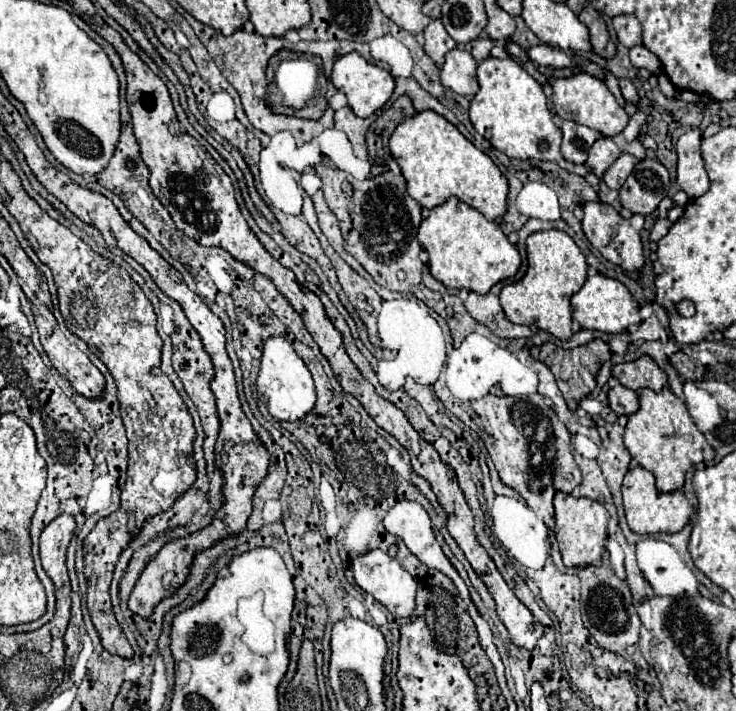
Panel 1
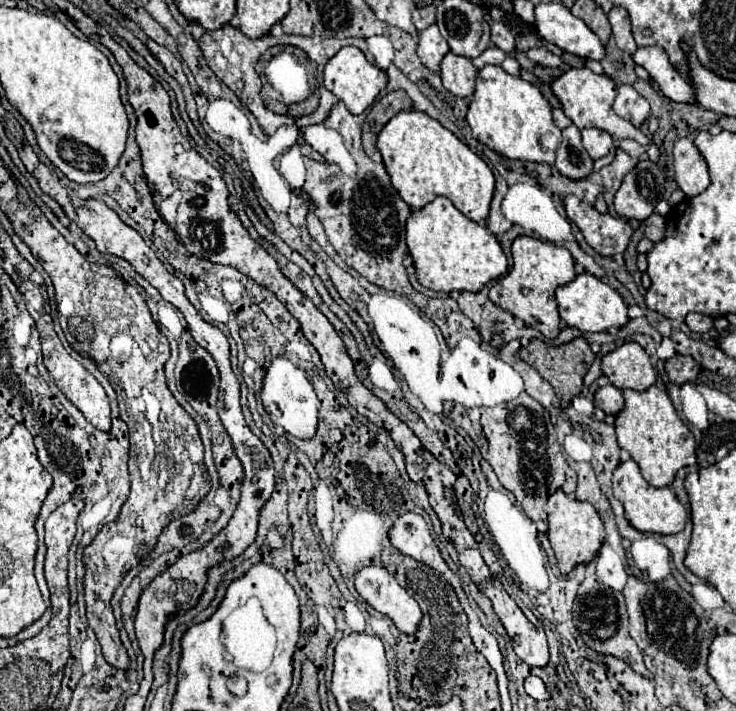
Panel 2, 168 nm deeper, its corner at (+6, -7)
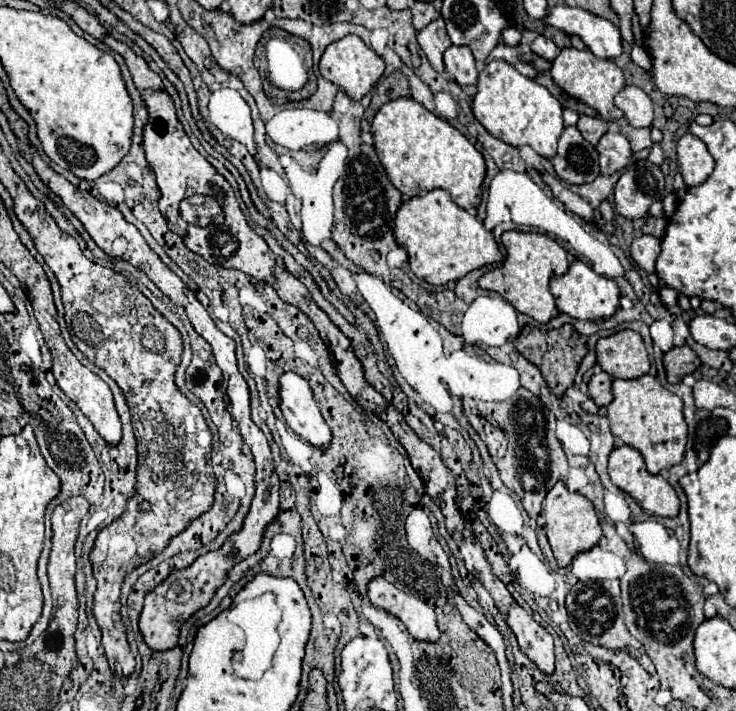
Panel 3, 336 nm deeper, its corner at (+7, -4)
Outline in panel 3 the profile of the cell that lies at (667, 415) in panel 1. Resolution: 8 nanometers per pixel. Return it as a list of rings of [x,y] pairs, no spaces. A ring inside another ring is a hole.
[[[650,374],[632,380],[614,380],[612,394],[614,400],[608,406],[612,434],[642,452],[648,472],[658,474],[662,468],[670,468],[684,458],[688,426],[682,416],[682,400],[676,394],[662,388]]]

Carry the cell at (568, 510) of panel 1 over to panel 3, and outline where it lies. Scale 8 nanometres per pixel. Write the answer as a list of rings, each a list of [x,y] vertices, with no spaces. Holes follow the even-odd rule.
[[[556,482],[556,486],[546,494],[542,502],[542,512],[546,516],[546,536],[560,568],[566,568],[576,554],[594,548],[602,538],[602,528],[592,502],[580,492],[568,492],[564,482]]]

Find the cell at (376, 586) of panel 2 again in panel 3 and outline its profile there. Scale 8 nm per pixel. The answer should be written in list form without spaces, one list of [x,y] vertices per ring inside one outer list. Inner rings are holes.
[[[376,578],[368,584],[368,598],[376,608],[400,618],[416,640],[438,642],[440,630],[436,626],[436,614],[420,598],[398,590],[394,584],[382,578]]]

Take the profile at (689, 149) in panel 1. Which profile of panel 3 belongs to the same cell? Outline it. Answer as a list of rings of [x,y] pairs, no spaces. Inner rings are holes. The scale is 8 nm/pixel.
[[[690,132],[678,140],[678,162],[688,188],[702,184],[714,170],[714,158],[706,144]]]

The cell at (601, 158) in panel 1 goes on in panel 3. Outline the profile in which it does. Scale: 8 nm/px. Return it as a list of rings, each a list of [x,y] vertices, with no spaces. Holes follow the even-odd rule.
[[[580,116],[580,120],[578,120],[578,130],[582,132],[582,136],[590,142],[590,144],[598,144],[598,140],[600,140],[600,136],[604,134],[604,132],[608,132],[608,126],[606,126],[606,122],[604,120],[600,120],[600,118],[590,118],[590,116]]]

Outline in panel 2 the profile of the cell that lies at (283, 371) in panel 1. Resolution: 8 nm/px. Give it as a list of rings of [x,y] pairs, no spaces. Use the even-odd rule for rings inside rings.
[[[275,357],[265,371],[261,401],[271,421],[299,439],[311,439],[317,429],[317,395],[303,369],[285,357]]]

